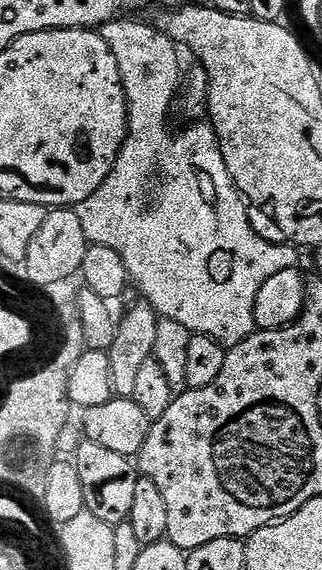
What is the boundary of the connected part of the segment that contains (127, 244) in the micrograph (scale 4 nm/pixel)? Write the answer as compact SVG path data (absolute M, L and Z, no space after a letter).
M114 18L107 24L102 25L98 32L115 55L117 66L126 65L126 69L130 69L130 73L126 73L126 69L120 69L122 89L125 91L127 103L127 138L123 142L122 149L118 153L114 166L106 177L105 182L88 199L82 200L74 208L77 211L80 223L83 224L87 242L93 245L112 247L124 259L127 276L131 279L136 289L138 289L139 294L157 310L161 318L166 317L174 322L180 322L182 326L188 327L191 334L208 335L209 338L216 339L217 342L229 349L232 346L238 345L244 338L250 337L255 332L256 291L260 291L260 287L264 285L264 280L271 278L272 275L276 275L277 272L297 268L299 266L299 250L289 243L281 243L282 245L272 243L258 235L255 229L252 228L248 217L249 208L247 202L234 186L234 180L232 180L230 172L227 171L227 165L223 161L222 151L218 146L217 137L211 126L204 123L194 123L189 127L183 128L186 130L180 132L177 136L168 131L168 125L170 126L167 117L169 114L169 103L177 92L182 72L182 65L178 63L177 49L179 48L175 42L171 41L169 36L160 32L157 26L149 22L146 24L124 18Z

